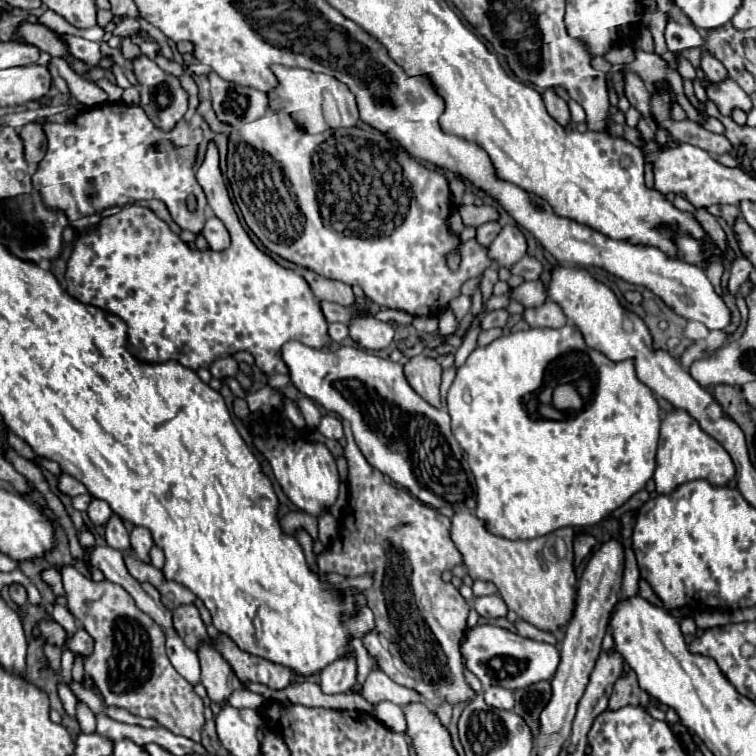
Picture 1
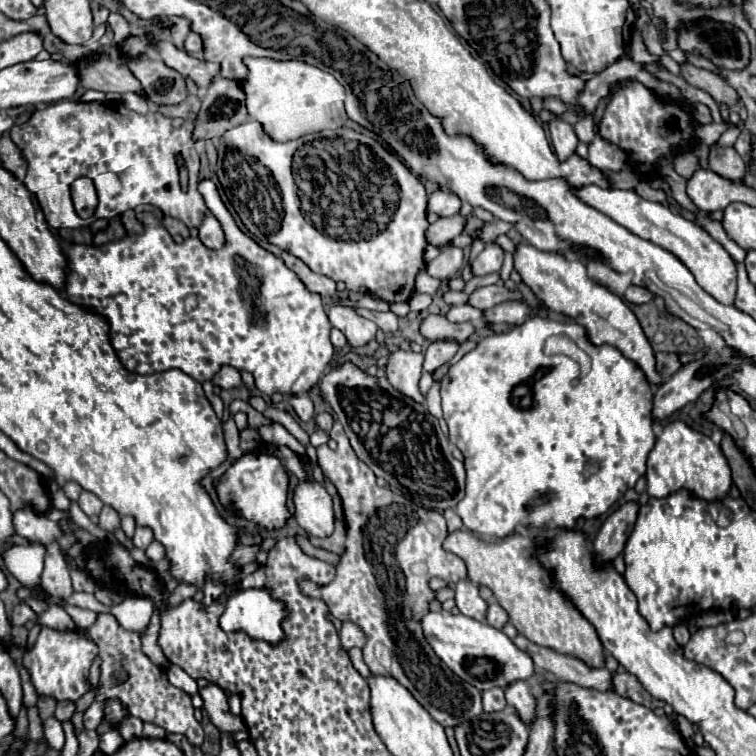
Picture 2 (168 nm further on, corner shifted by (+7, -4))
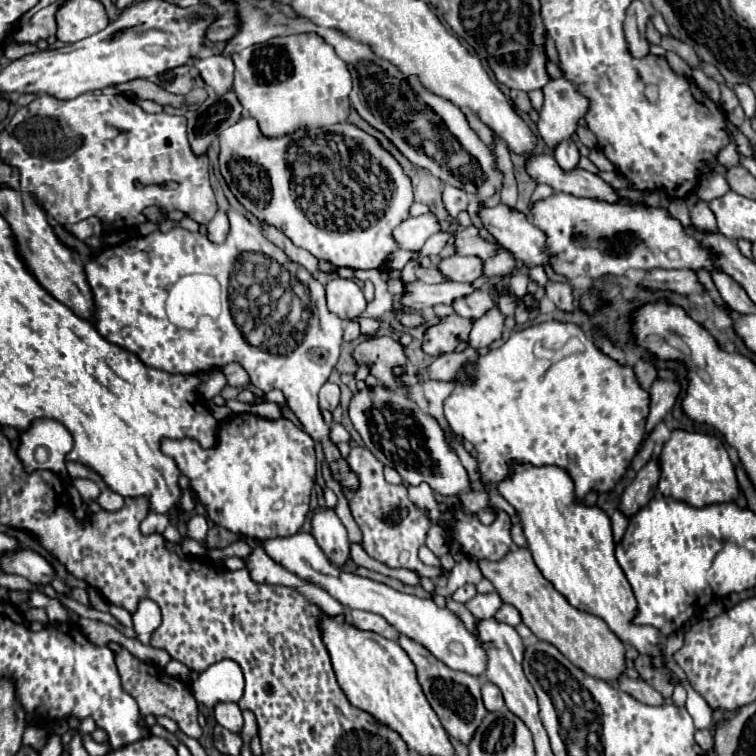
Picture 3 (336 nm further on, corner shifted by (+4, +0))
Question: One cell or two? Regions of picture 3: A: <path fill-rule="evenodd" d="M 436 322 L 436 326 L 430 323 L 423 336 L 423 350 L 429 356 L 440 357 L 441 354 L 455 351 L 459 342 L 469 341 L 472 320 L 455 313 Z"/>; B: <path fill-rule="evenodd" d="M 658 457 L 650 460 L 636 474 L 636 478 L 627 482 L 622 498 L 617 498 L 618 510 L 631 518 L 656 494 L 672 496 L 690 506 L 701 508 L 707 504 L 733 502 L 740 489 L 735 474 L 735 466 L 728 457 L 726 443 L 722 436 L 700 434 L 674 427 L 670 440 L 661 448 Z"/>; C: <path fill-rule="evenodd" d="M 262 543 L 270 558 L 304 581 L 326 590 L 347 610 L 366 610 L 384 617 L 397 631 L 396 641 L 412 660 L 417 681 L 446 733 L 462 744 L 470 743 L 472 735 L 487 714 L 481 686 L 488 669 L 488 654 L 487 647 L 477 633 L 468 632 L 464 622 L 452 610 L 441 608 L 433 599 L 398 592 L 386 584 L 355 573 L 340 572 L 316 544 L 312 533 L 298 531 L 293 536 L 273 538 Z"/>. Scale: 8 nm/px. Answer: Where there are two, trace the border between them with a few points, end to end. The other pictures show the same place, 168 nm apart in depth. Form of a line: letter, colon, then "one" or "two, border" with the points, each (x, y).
A: one
B: two, border (656, 458), (659, 470), (659, 477), (656, 482), (658, 493)
C: two, border (398, 634), (403, 633), (421, 643), (449, 668), (481, 678)

